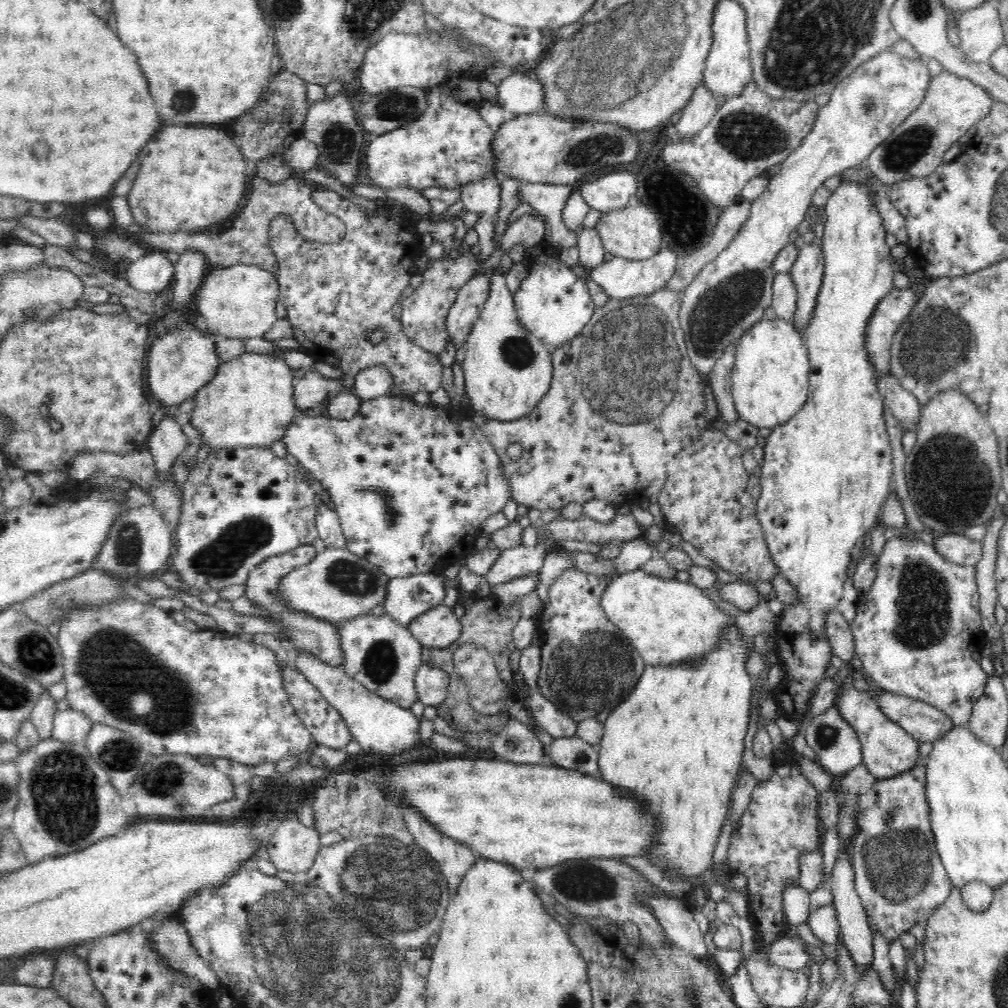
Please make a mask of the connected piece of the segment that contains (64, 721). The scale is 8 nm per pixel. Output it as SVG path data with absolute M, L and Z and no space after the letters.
M69 708L58 711L54 716L52 725L54 725L50 737L52 740L68 744L79 744L85 743L86 736L92 730L94 723L81 713Z

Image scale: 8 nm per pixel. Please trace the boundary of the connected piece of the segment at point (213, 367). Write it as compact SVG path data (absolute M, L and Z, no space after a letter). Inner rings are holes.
M181 323L152 342L148 352L148 385L154 397L166 408L180 405L212 381L220 364L222 362L209 332L205 334Z

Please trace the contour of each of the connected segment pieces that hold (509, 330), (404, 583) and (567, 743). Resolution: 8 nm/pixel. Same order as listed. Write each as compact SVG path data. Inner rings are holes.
M501 270L492 276L489 298L478 316L468 335L467 354L461 364L471 408L485 418L502 422L522 418L536 408L552 383L551 350L520 324L514 296Z
M439 573L391 578L383 602L385 613L400 625L408 627L421 614L443 604L446 581Z
M577 735L554 739L550 744L550 755L554 766L582 773L587 777L596 777L600 774L597 765L598 752L598 746L584 742Z

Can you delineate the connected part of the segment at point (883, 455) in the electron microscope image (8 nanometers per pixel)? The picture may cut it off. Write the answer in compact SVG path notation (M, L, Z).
M868 174L864 179L846 179L842 178L840 185L831 192L827 201L825 202L824 206L821 208L821 212L826 214L826 222L824 224L824 236L822 236L822 243L821 243L821 250L823 251L823 260L824 260L824 273L823 273L823 280L822 285L820 286L820 292L818 293L817 297L817 304L815 309L815 314L812 316L812 319L807 324L807 332L804 334L805 345L807 346L808 356L809 356L809 363L811 366L811 372L808 374L808 396L804 406L800 407L800 410L792 417L788 419L788 422L784 424L780 424L780 426L776 426L776 428L771 429L770 434L766 438L766 444L759 452L760 457L760 465L757 467L757 473L759 477L759 481L761 484L760 488L760 496L758 496L758 500L755 503L755 516L759 521L761 529L764 533L765 544L769 549L769 556L772 557L773 564L777 566L777 569L780 573L782 573L787 579L790 585L794 588L794 602L790 603L790 606L786 606L784 608L784 612L782 612L782 616L780 616L780 630L778 630L778 634L776 634L776 648L778 648L778 656L780 656L780 660L782 660L782 664L784 664L784 670L786 670L786 678L784 678L784 686L782 686L782 690L778 693L778 696L775 696L774 699L778 703L779 709L790 718L790 720L794 720L796 724L798 724L798 728L802 728L802 726L806 726L804 722L802 722L802 718L808 714L808 706L810 706L810 700L812 700L812 694L814 694L814 690L816 690L816 686L824 680L824 674L826 674L826 670L830 668L830 658L832 658L833 648L832 645L829 643L828 638L826 638L826 618L822 618L822 616L826 616L828 613L835 612L836 608L839 606L839 600L844 595L844 582L847 582L847 578L851 576L851 572L848 570L850 568L850 560L852 560L852 554L850 554L850 550L856 546L856 543L862 541L862 537L866 533L867 530L871 531L871 527L875 522L879 521L880 514L882 512L881 507L883 506L888 494L891 492L891 482L892 482L892 473L893 473L893 454L892 454L892 445L890 442L890 437L888 431L886 430L885 420L882 416L883 408L884 408L884 397L881 396L881 393L877 390L877 382L874 381L874 371L872 363L869 361L868 353L865 352L865 348L863 344L865 343L865 323L868 322L870 315L876 310L877 303L880 302L880 299L884 298L892 289L894 289L893 285L893 275L894 272L892 271L892 264L894 263L893 258L890 254L890 248L886 245L885 238L886 238L886 231L885 226L883 225L883 218L882 215L879 213L878 204L876 204L874 199L874 182L876 178L871 178L872 174Z

